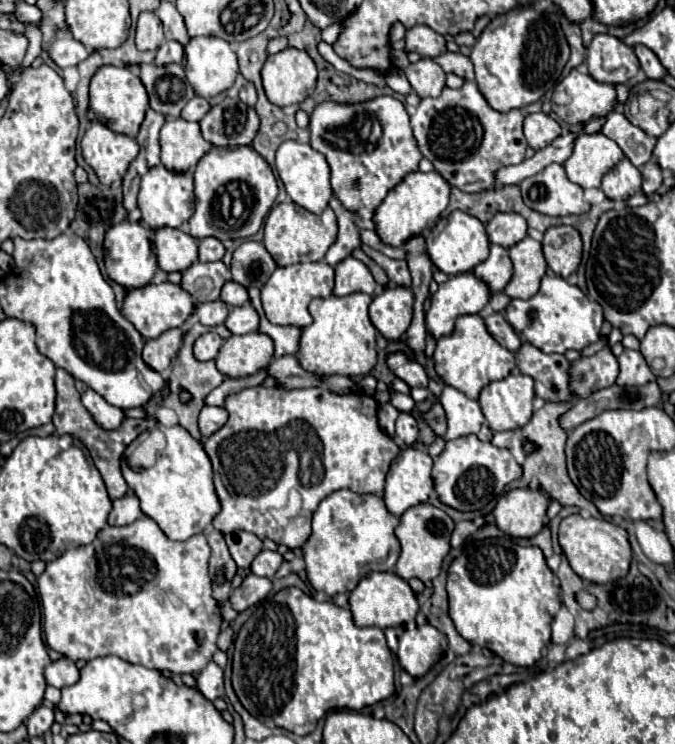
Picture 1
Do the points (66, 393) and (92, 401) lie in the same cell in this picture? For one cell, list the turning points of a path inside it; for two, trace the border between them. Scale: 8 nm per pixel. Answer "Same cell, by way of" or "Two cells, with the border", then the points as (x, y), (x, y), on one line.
Two cells, with the border (82, 394), (82, 402), (85, 409), (91, 413), (99, 427), (107, 431), (120, 430), (120, 426), (124, 424), (126, 418)

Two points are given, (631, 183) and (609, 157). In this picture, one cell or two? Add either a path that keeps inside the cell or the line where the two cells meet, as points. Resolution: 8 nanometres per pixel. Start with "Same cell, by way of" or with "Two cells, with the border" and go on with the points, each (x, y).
Two cells, with the border (600, 187), (602, 185), (603, 177), (609, 171), (611, 171), (613, 167), (616, 167), (625, 158)

